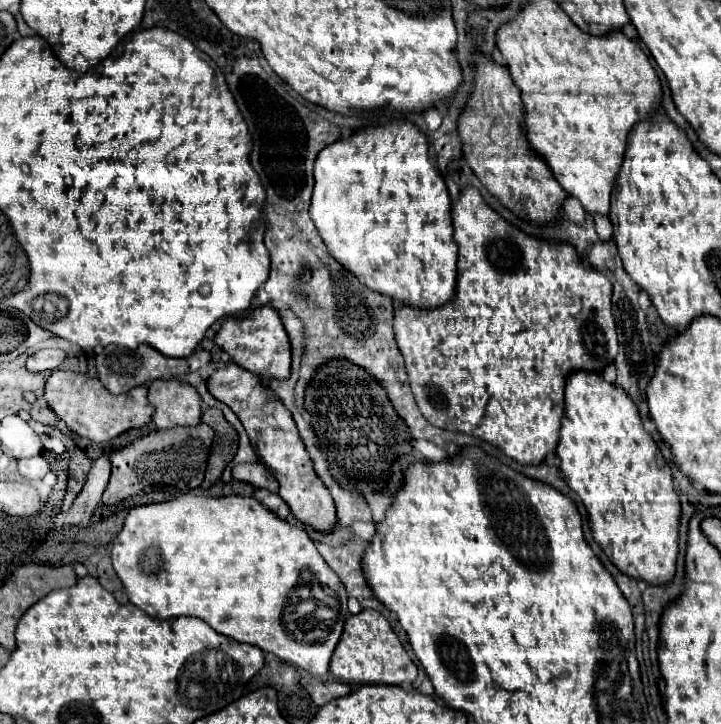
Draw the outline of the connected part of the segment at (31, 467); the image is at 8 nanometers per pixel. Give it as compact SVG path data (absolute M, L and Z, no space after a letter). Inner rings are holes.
M33 456L33 458L19 460L17 468L19 468L21 476L25 476L27 480L41 480L49 472L49 464L43 456Z

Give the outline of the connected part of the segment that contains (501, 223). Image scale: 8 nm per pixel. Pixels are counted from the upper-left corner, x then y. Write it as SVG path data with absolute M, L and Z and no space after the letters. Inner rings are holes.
M467 186L459 200L453 204L453 226L455 226L455 242L459 244L459 258L457 258L457 294L455 298L437 308L437 310L417 310L411 306L401 306L395 310L395 340L399 350L405 358L405 366L411 380L411 390L421 414L437 428L453 430L461 434L469 434L483 442L489 442L505 452L505 456L513 458L519 464L541 464L549 454L557 450L559 442L559 428L563 418L563 402L565 402L565 380L575 370L589 370L589 372L603 372L609 364L613 364L619 344L617 344L617 330L615 320L611 314L611 282L605 274L587 266L577 252L569 244L549 244L537 240L533 236L523 234L519 228L503 220L479 194L477 188Z

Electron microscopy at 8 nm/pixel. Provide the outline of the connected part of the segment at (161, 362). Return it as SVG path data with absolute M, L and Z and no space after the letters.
M141 344L141 346L135 348L135 350L121 348L121 346L107 346L99 356L95 356L95 368L97 368L99 380L103 382L103 386L105 386L111 394L125 394L125 392L129 392L133 386L149 384L151 380L157 380L157 378L167 378L167 376L175 376L175 374L181 374L181 372L197 370L199 366L207 364L209 360L211 360L211 354L209 354L209 352L203 352L203 350L193 352L189 358L173 360L173 358L163 356L161 352L157 352L155 348L151 348L151 346L147 346L147 344Z

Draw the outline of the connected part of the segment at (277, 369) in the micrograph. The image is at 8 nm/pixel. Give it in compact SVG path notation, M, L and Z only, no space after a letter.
M275 310L271 314L263 314L263 318L253 320L253 314L243 314L243 316L233 316L225 318L217 336L215 344L219 344L235 364L241 368L257 374L257 376L271 376L277 380L289 378L289 368L291 368L291 348L289 348L289 338L287 332L281 324L281 318Z

